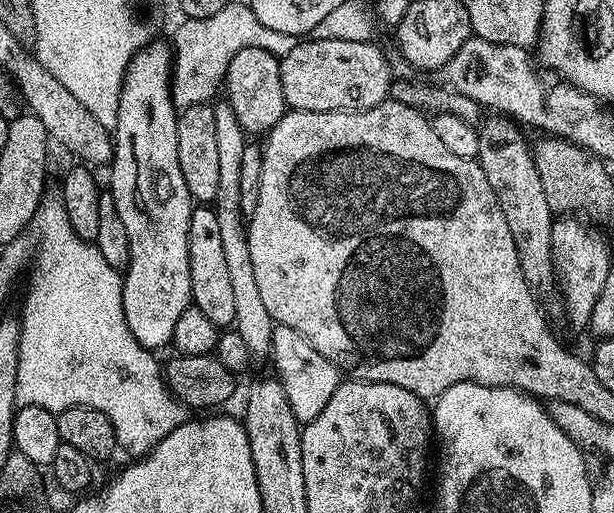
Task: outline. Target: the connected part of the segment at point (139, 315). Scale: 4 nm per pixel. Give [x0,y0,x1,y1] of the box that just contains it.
[107,40,195,352]

